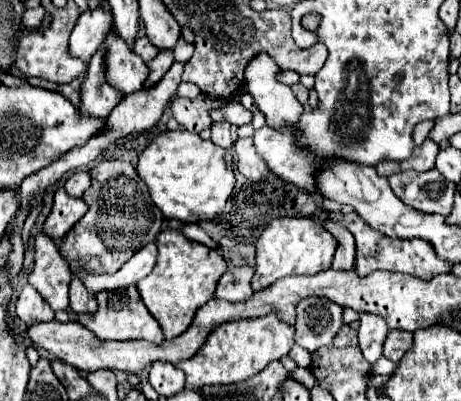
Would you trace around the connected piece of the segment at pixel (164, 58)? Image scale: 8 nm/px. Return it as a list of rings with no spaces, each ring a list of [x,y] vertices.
[[[159,52],[151,62],[147,62],[149,76],[147,76],[143,88],[153,88],[165,76],[165,72],[171,68],[171,64],[173,64],[173,52]]]

